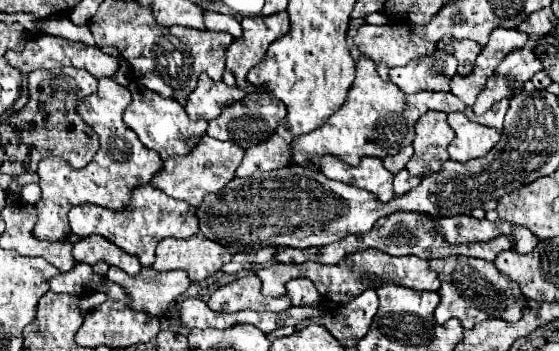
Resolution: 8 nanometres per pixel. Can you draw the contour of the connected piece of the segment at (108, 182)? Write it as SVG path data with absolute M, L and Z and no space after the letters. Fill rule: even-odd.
M112 78L98 80L98 90L92 96L84 98L76 108L82 120L100 138L100 148L94 160L86 168L80 168L80 170L72 168L60 156L46 156L40 160L38 176L40 176L42 198L36 202L38 220L32 230L32 234L38 240L56 242L56 240L66 238L66 234L70 232L68 212L72 206L88 202L88 204L98 204L112 210L126 208L130 190L138 184L148 184L154 172L162 168L162 158L150 148L146 148L144 144L140 144L138 136L124 124L122 112L128 106L128 100L130 100L130 92L126 86L120 86Z

